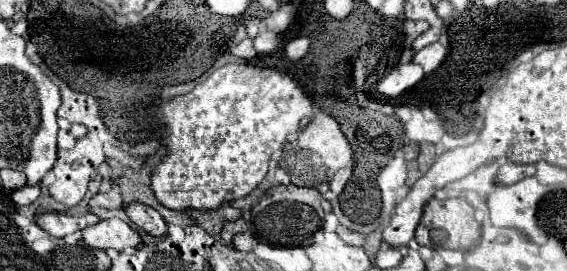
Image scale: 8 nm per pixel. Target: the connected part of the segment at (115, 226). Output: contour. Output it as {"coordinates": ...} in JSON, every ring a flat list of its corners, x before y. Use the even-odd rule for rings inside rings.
{"coordinates":[[112,218,112,220,102,220,94,226,88,226,84,230,84,242,100,250,106,250,106,248,124,250,124,248,140,248,142,236,124,220]]}

